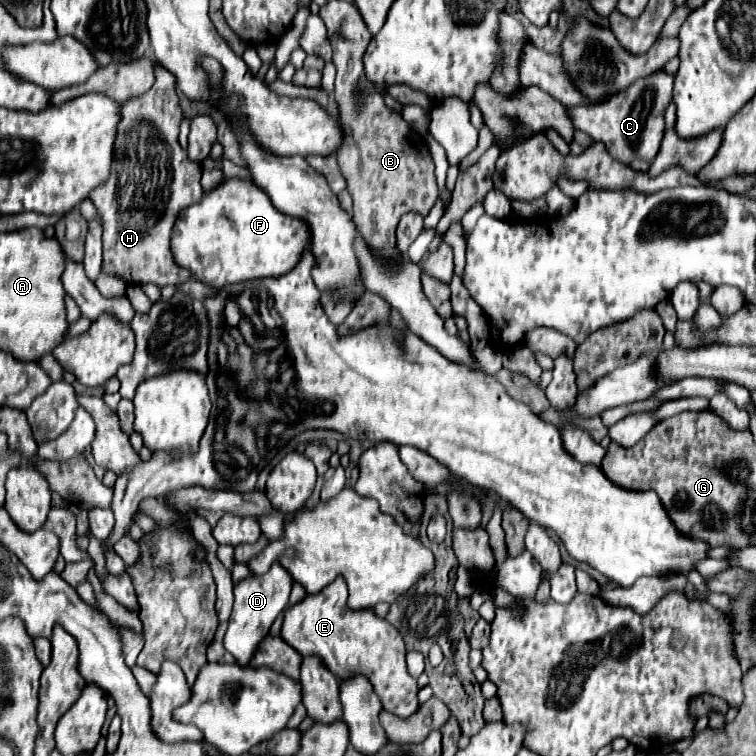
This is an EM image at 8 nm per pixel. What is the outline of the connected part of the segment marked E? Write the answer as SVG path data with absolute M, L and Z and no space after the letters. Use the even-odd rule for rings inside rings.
M336 578L318 594L308 594L302 602L286 608L282 638L300 654L316 654L338 678L364 674L374 686L384 710L398 716L410 716L418 708L418 686L406 670L404 640L394 626L376 616L372 608L352 610L346 604L348 588L344 578Z

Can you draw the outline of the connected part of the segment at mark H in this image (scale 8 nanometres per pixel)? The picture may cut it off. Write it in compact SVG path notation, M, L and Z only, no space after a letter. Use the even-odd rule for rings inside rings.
M158 66L156 74L158 78L150 92L122 104L118 146L114 146L114 168L110 168L110 178L98 186L90 198L102 214L102 272L118 274L128 284L152 282L156 286L166 286L192 280L190 270L174 262L170 234L178 212L202 200L204 190L200 186L202 166L192 162L178 142L182 108L176 94L176 78L162 66ZM168 176L172 176L170 186Z

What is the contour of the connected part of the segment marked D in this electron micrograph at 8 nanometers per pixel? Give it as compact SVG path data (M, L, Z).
M274 564L262 576L248 576L234 584L234 608L230 616L230 626L224 636L226 650L236 658L240 666L246 666L252 658L258 642L268 634L276 616L288 606L288 598L292 592L292 576L280 564Z

